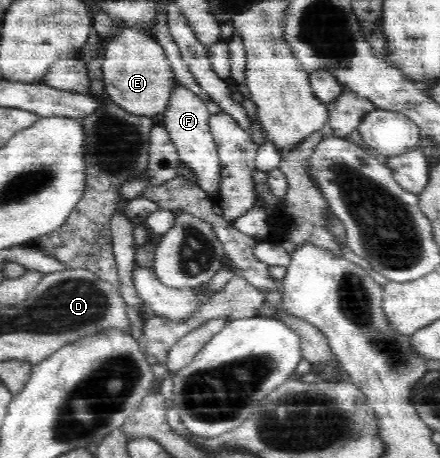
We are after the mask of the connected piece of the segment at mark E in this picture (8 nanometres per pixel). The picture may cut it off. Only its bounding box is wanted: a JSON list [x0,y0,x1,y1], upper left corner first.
[102,28,174,118]

